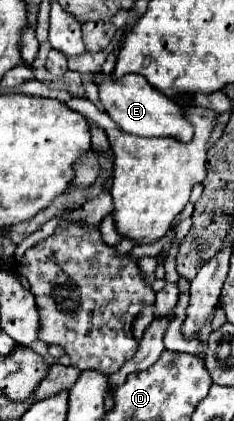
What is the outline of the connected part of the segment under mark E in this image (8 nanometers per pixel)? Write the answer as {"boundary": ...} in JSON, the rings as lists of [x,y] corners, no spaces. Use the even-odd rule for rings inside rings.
{"boundary":[[[95,72],[91,74],[93,84],[99,88],[99,100],[111,120],[125,132],[137,136],[173,136],[177,140],[189,142],[193,136],[191,124],[183,118],[183,110],[167,96],[163,96],[157,88],[149,86],[149,82],[137,74],[127,74],[123,78],[115,78],[113,74]]]}

